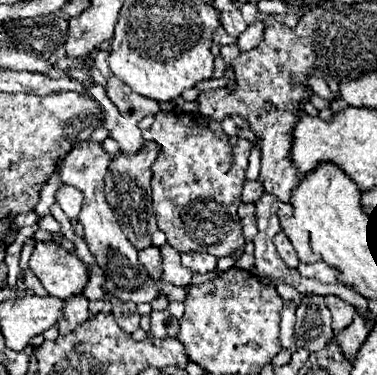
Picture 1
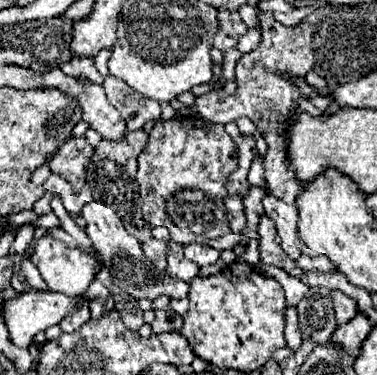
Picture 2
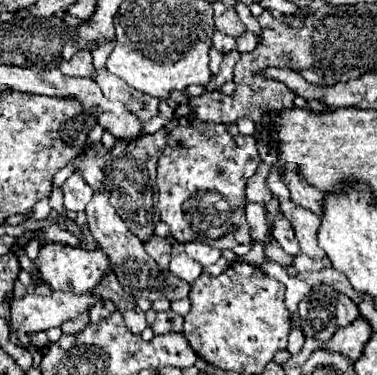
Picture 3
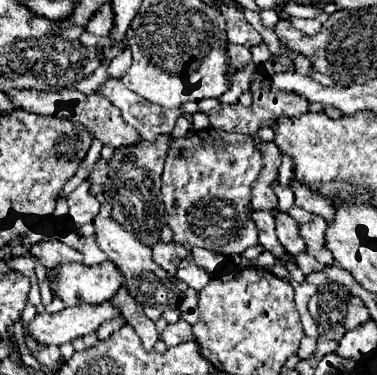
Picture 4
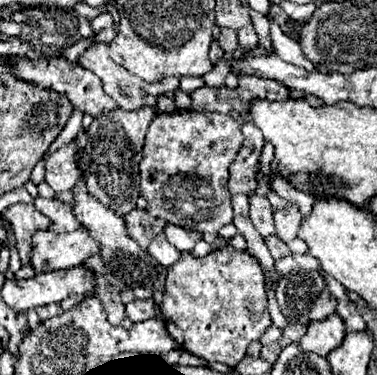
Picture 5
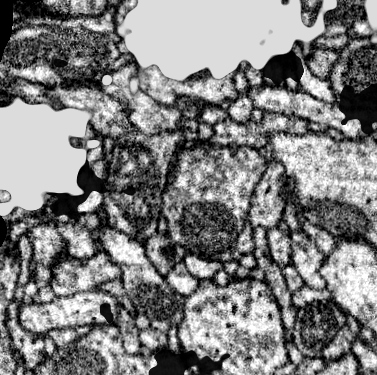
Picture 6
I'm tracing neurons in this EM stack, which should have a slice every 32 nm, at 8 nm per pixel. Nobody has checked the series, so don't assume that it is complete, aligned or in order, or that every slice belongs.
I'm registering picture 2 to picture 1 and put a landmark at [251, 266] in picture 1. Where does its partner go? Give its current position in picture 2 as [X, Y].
[254, 260]

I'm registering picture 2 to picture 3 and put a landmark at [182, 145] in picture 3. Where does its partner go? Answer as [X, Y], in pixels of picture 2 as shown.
[164, 141]

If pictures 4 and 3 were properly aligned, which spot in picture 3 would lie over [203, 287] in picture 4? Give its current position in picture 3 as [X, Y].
[195, 279]

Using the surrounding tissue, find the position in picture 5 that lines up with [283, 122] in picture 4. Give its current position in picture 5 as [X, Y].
[265, 106]

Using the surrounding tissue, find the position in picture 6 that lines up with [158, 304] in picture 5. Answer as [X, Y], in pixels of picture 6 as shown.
[174, 333]

